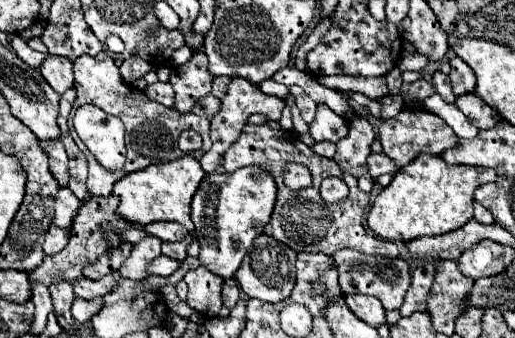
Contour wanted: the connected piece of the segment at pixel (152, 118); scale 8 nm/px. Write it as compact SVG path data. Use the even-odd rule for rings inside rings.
M104 51L98 53L96 57L82 55L76 59L74 87L76 87L76 103L96 105L102 111L118 117L124 123L128 153L126 153L126 165L120 171L120 175L146 169L148 165L154 165L154 163L164 163L164 161L174 161L174 159L184 157L184 153L180 151L178 141L176 141L184 129L194 129L204 139L202 149L192 153L196 159L200 159L212 147L210 121L220 109L220 101L214 95L206 95L206 97L198 99L188 113L174 111L174 107L164 107L158 101L148 99L146 93L142 93L140 89L124 83L118 73L118 67Z

